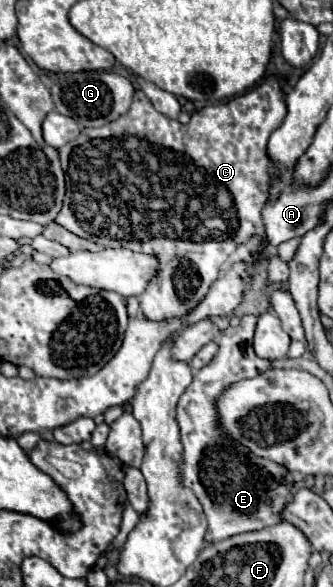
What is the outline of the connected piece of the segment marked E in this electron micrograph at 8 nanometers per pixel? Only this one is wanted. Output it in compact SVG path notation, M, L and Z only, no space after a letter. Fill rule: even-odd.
M242 316L242 322L232 328L228 326L218 340L218 354L208 366L194 374L192 384L180 396L176 406L176 420L182 442L180 482L190 488L204 508L208 530L204 536L206 544L226 540L236 534L262 530L282 520L282 510L292 502L294 478L284 466L254 456L246 446L236 442L220 424L216 400L234 382L254 378L272 368L270 360L262 360L252 350L256 316Z

